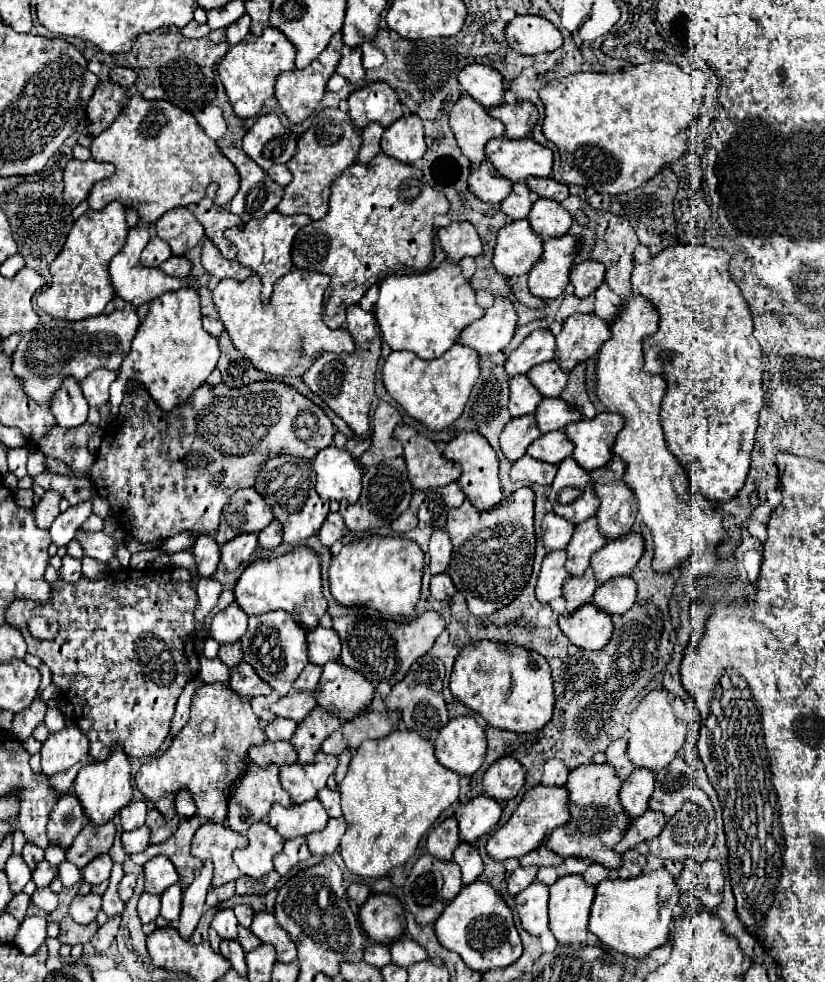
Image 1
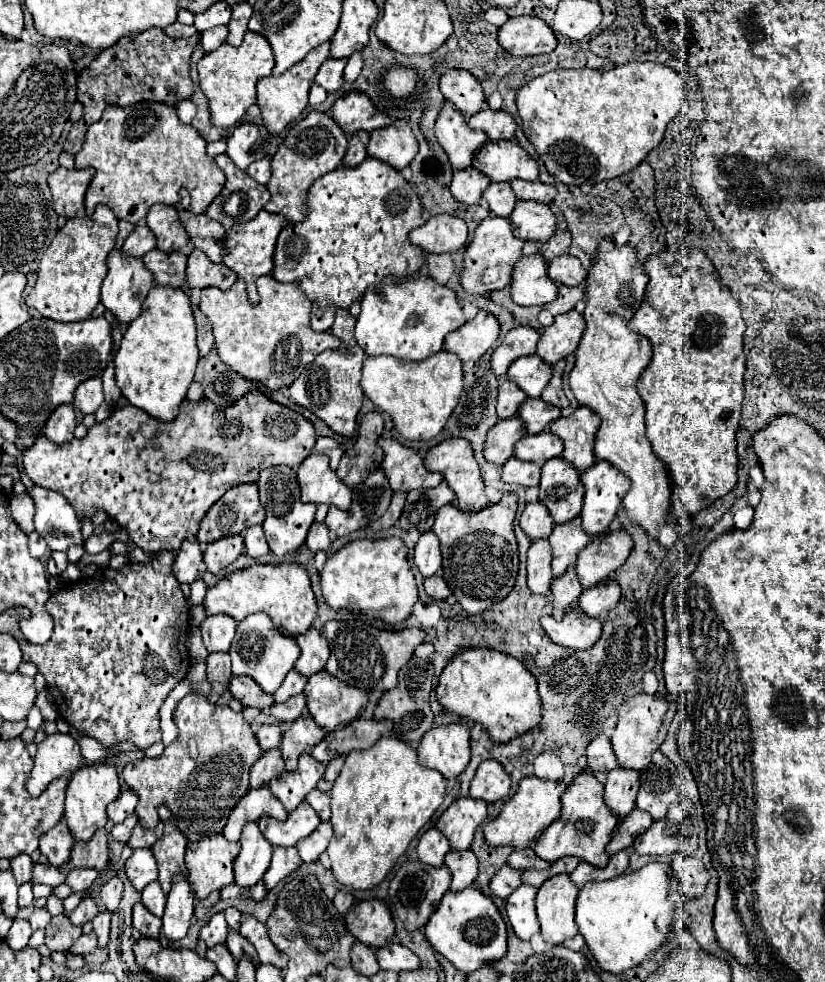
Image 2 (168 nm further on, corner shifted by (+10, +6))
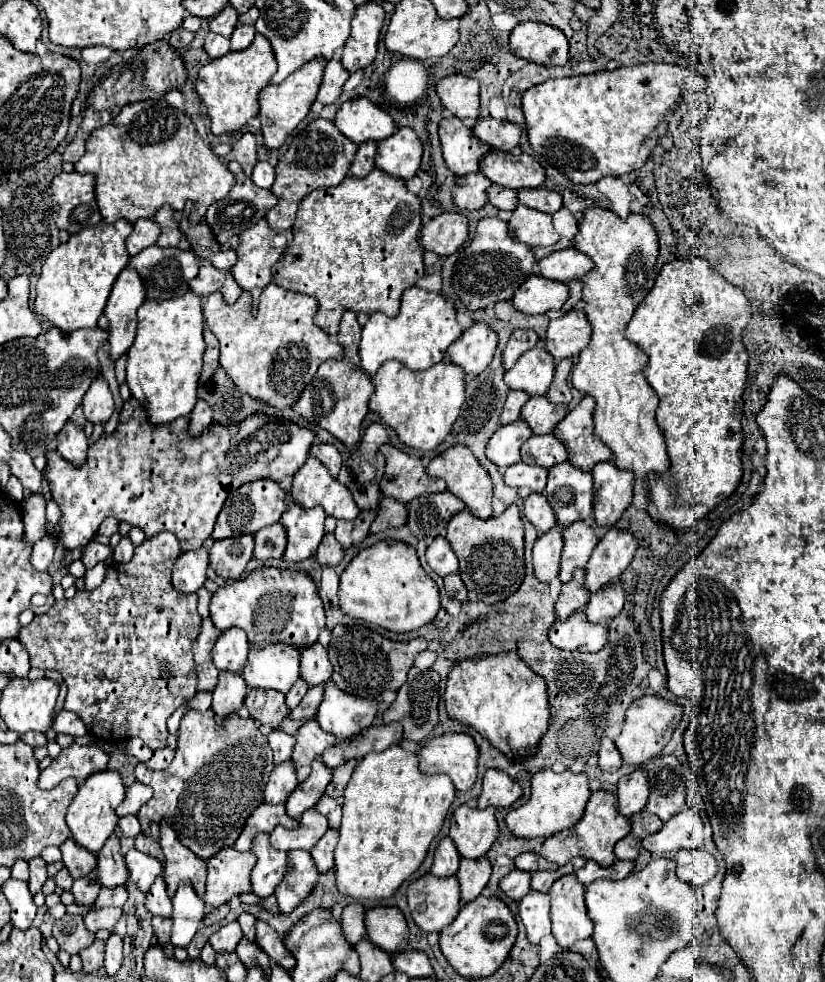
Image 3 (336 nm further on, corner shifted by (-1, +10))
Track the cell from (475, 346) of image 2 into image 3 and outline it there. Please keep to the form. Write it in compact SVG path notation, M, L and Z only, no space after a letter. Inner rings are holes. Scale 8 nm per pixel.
M474 321L470 329L466 329L452 347L448 347L448 359L460 365L466 375L482 373L496 351L498 333L484 321Z

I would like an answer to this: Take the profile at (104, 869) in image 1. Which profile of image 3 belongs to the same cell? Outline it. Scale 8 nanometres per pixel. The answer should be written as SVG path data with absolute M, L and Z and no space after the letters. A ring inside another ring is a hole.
M90 871L86 877L76 879L72 885L72 893L76 897L76 903L82 903L82 905L94 903L100 887L102 887L102 883L100 883L96 871Z

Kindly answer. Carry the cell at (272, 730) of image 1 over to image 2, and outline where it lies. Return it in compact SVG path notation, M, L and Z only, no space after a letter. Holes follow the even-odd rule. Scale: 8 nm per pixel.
M261 725L257 731L257 741L263 751L277 749L281 745L281 727L279 725Z

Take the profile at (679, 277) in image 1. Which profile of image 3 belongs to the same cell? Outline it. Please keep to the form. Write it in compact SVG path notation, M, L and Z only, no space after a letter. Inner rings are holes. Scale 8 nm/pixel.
M692 257L692 259L674 259L672 263L666 263L662 267L662 271L656 277L656 283L654 283L652 291L636 307L634 317L628 323L626 333L628 333L630 341L638 343L644 349L644 353L648 355L648 359L650 359L648 365L644 367L646 381L652 385L652 389L660 397L660 405L658 405L658 411L656 411L656 421L658 421L658 427L664 433L664 441L666 441L666 449L668 449L668 459L670 459L670 471L666 475L658 477L656 481L654 481L654 475L650 477L650 501L658 509L660 521L666 523L672 529L678 529L678 527L690 529L708 511L712 511L716 505L720 505L724 499L728 499L736 491L740 481L742 481L742 461L740 461L740 453L742 453L742 423L740 421L742 421L742 413L744 413L742 395L744 395L746 381L748 381L748 353L746 353L746 347L742 343L742 331L748 325L748 321L750 321L750 303L744 297L744 291L740 287L736 287L736 285L730 285L720 273L716 273L710 267L710 263L706 259Z

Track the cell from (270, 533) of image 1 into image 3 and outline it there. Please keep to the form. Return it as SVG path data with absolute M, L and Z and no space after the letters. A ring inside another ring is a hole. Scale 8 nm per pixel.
M274 523L254 533L254 541L256 541L256 547L254 547L256 559L262 559L262 561L280 559L286 549L286 531L280 523Z

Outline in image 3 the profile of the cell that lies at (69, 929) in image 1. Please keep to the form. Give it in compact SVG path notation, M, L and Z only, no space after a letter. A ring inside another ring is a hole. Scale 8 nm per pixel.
M64 915L62 919L58 919L54 923L54 931L52 931L54 939L58 941L60 949L68 951L70 955L78 953L80 949L88 947L94 941L94 933L90 933L84 927L82 915Z

